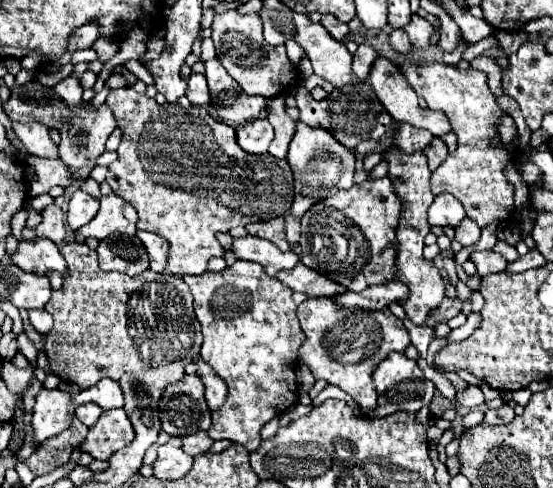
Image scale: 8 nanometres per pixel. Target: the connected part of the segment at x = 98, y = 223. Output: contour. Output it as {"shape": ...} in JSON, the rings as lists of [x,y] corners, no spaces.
{"shape":[[[110,193],[100,197],[100,209],[96,217],[78,229],[84,237],[96,237],[96,239],[106,239],[114,233],[124,233],[124,235],[134,235],[136,233],[136,209],[120,199],[120,195]]]}

